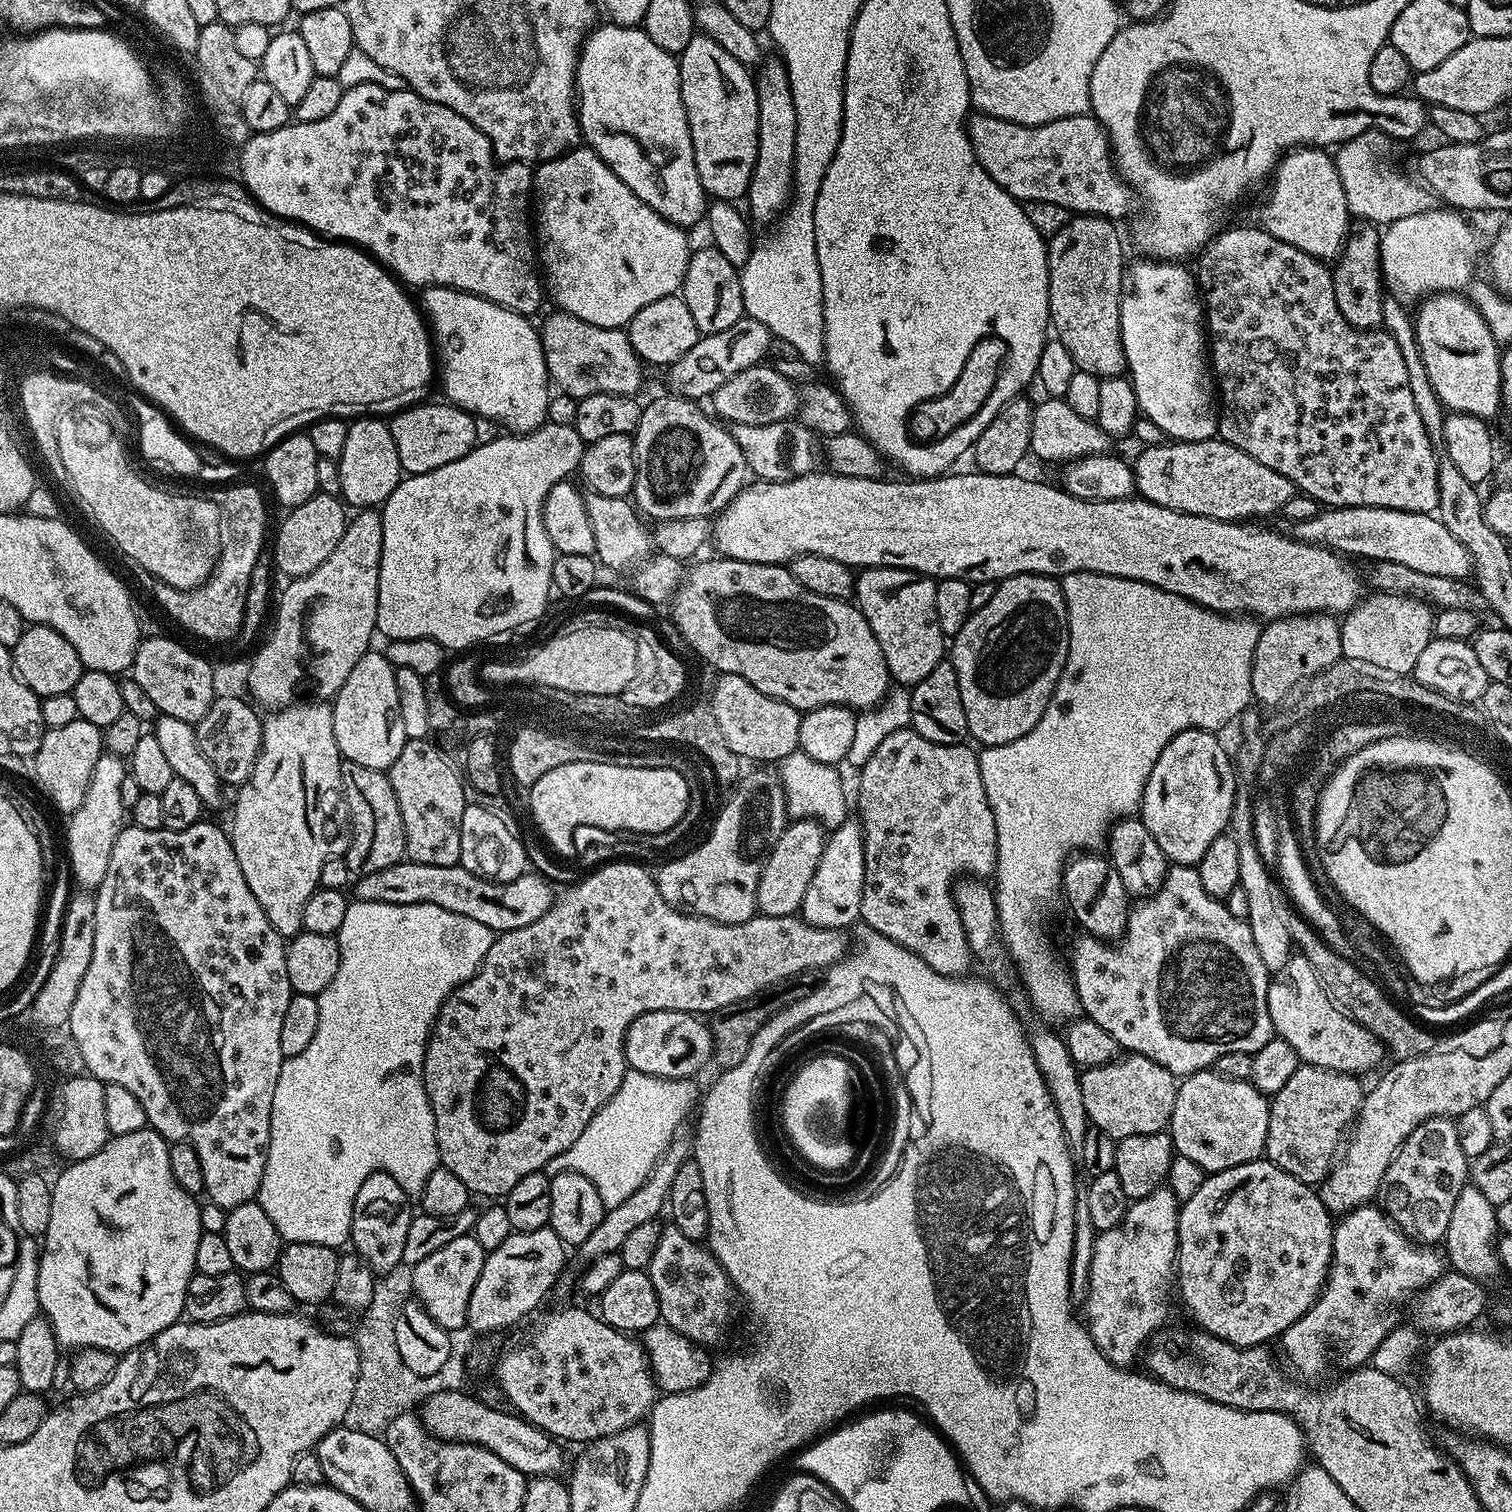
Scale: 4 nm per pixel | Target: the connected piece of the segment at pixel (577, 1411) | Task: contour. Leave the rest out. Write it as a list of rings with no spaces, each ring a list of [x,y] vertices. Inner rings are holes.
[[[564,1308],[561,1312],[552,1312],[536,1328],[536,1333],[525,1342],[524,1348],[516,1344],[513,1348],[508,1348],[500,1356],[500,1361],[496,1364],[495,1383],[499,1385],[500,1391],[513,1404],[515,1411],[529,1420],[535,1428],[540,1428],[557,1441],[573,1440],[579,1446],[587,1445],[594,1440],[601,1440],[610,1434],[618,1434],[618,1430],[626,1430],[632,1424],[639,1424],[651,1413],[653,1406],[658,1399],[658,1389],[656,1377],[652,1374],[652,1367],[648,1361],[648,1355],[644,1353],[643,1343],[639,1339],[633,1338],[629,1333],[614,1330],[609,1324],[604,1323],[599,1315],[587,1312],[584,1308]]]

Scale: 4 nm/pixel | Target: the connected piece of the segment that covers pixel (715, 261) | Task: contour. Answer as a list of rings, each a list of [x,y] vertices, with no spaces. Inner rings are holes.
[[[714,247],[696,248],[688,260],[688,269],[684,275],[682,295],[686,306],[690,306],[690,315],[694,317],[694,326],[698,326],[701,334],[709,336],[718,334],[718,330],[726,330],[734,326],[744,315],[742,302],[742,286],[737,268]]]

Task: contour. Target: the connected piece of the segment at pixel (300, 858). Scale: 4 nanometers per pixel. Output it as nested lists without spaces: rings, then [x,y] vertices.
[[[297,702],[269,716],[272,717],[264,720],[262,746],[254,770],[237,791],[240,793],[232,808],[230,839],[250,894],[258,898],[258,906],[262,906],[266,918],[270,918],[270,926],[274,926],[280,936],[291,938],[303,929],[302,910],[306,910],[310,894],[317,890],[322,862],[341,855],[350,843],[346,835],[346,805],[340,773],[342,757],[334,738],[331,703]]]

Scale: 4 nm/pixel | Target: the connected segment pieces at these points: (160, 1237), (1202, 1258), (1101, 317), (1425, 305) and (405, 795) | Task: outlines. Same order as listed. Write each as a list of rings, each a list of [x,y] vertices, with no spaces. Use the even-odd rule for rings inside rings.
[[[150,1126],[142,1130],[134,1130],[134,1134],[122,1134],[121,1136],[113,1136],[107,1142],[106,1146],[102,1146],[102,1150],[98,1150],[98,1154],[90,1154],[90,1158],[82,1158],[81,1160],[71,1161],[60,1172],[60,1177],[57,1180],[51,1181],[53,1201],[51,1203],[50,1224],[46,1227],[46,1232],[42,1237],[43,1251],[40,1253],[40,1265],[38,1266],[38,1302],[40,1303],[39,1311],[42,1313],[45,1320],[50,1322],[50,1326],[56,1335],[56,1341],[60,1344],[61,1349],[79,1350],[81,1348],[97,1348],[98,1350],[106,1350],[107,1352],[114,1352],[123,1354],[128,1352],[131,1348],[138,1348],[142,1344],[148,1343],[153,1336],[157,1336],[162,1330],[166,1330],[171,1324],[177,1323],[184,1316],[184,1303],[186,1302],[186,1290],[188,1283],[191,1282],[192,1277],[197,1275],[196,1263],[194,1262],[194,1254],[198,1251],[198,1238],[202,1231],[200,1225],[200,1203],[197,1197],[191,1196],[186,1190],[182,1190],[182,1186],[178,1186],[174,1182],[174,1176],[170,1174],[170,1154],[168,1153],[169,1141],[164,1137],[159,1136]]]
[[[1267,1158],[1251,1160],[1242,1166],[1230,1166],[1221,1172],[1213,1172],[1203,1177],[1205,1180],[1192,1192],[1192,1197],[1186,1199],[1180,1206],[1178,1218],[1178,1246],[1176,1247],[1175,1287],[1180,1292],[1180,1300],[1188,1307],[1188,1312],[1197,1320],[1199,1327],[1219,1340],[1233,1344],[1238,1348],[1254,1348],[1267,1345],[1267,1340],[1275,1341],[1283,1336],[1286,1329],[1294,1326],[1306,1310],[1310,1310],[1320,1292],[1328,1281],[1328,1268],[1332,1264],[1332,1229],[1334,1216],[1326,1210],[1319,1191],[1313,1185],[1303,1184],[1298,1178],[1286,1174],[1277,1164]]]
[[[1076,214],[1069,219],[1067,224],[1062,226],[1062,230],[1058,230],[1054,235],[1047,237],[1046,240],[1048,245],[1048,318],[1051,331],[1053,333],[1056,331],[1055,339],[1062,346],[1066,346],[1073,365],[1079,371],[1085,372],[1086,374],[1094,374],[1101,378],[1119,376],[1126,368],[1120,334],[1120,294],[1122,292],[1122,282],[1124,281],[1126,259],[1124,260],[1124,244],[1120,241],[1120,232],[1116,228],[1119,227],[1113,221],[1109,220],[1107,216]]]
[[[1438,292],[1421,301],[1414,312],[1418,350],[1422,354],[1422,363],[1430,377],[1430,386],[1438,394],[1440,403],[1448,412],[1465,412],[1478,418],[1491,421],[1500,407],[1500,353],[1501,345],[1496,343],[1494,334],[1486,318],[1472,305],[1467,295],[1455,292]]]
[[[408,739],[402,746],[402,754],[398,754],[398,758],[394,758],[394,762],[386,770],[390,786],[394,786],[394,798],[398,798],[398,806],[402,810],[407,859],[414,862],[426,862],[426,866],[454,866],[460,862],[466,780],[459,767],[449,757],[448,761],[440,752],[443,752],[441,745],[431,739]]]

